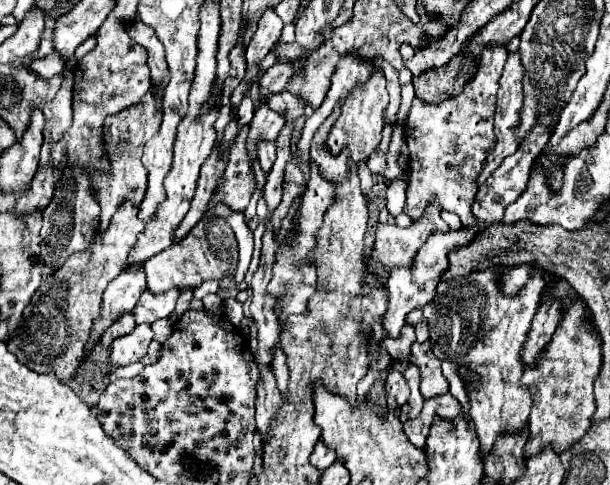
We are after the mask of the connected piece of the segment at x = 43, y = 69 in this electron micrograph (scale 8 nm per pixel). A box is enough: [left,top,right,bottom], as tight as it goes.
[30,51,65,78]

